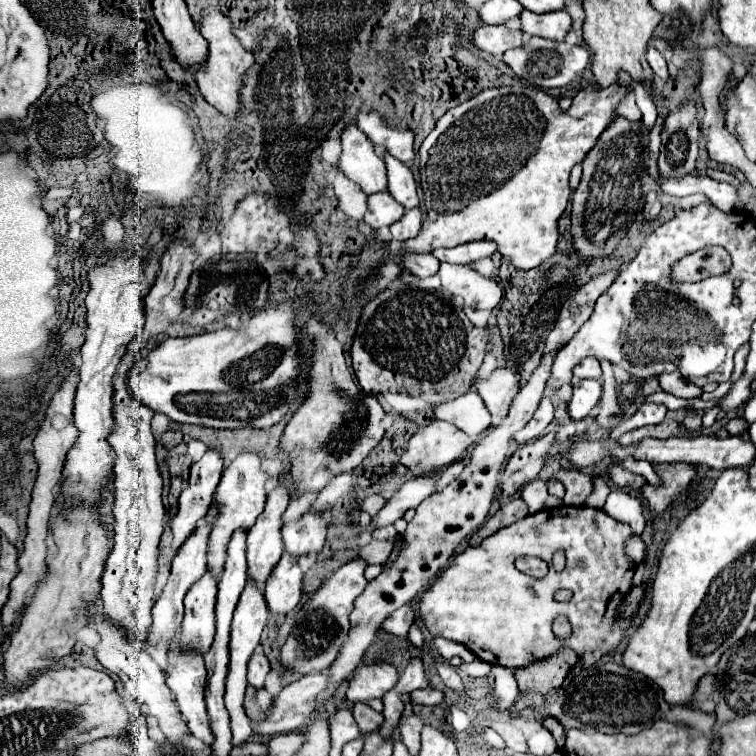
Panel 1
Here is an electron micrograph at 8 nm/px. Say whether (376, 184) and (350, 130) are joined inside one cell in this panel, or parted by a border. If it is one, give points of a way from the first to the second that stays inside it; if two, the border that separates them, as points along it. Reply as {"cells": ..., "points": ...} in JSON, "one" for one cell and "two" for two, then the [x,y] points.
{"cells":"one","points":[[351,159]]}

